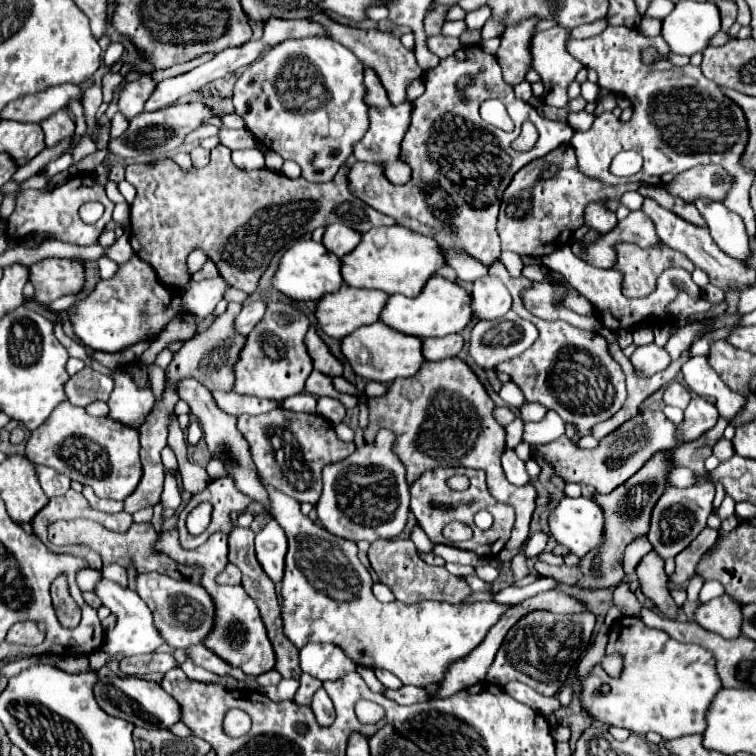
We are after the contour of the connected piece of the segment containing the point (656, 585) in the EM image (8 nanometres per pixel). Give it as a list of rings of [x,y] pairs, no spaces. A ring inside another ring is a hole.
[[[647,553],[641,563],[637,565],[637,577],[641,583],[641,591],[655,601],[657,609],[669,617],[669,619],[677,619],[679,615],[679,607],[675,605],[675,601],[669,595],[669,587],[667,587],[667,575],[663,571],[663,559],[657,553]]]

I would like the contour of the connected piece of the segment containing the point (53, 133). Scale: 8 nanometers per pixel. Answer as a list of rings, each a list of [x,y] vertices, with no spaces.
[[[63,109],[55,117],[49,117],[47,121],[43,121],[41,127],[45,131],[45,145],[47,147],[51,147],[51,145],[59,143],[61,139],[65,139],[65,137],[69,137],[69,135],[75,133],[75,123],[69,117],[67,109]]]

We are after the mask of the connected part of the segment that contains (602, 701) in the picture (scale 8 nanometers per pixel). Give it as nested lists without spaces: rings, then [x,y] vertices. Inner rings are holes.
[[[621,617],[615,621],[615,629],[609,631],[607,653],[615,651],[623,655],[621,677],[611,679],[599,665],[595,665],[581,679],[581,691],[577,697],[593,719],[613,727],[629,729],[635,735],[655,731],[665,741],[703,733],[707,725],[705,711],[713,695],[721,689],[715,661],[709,651],[699,645],[677,643],[665,631],[647,627],[637,617]],[[601,683],[611,687],[607,695],[597,693]]]

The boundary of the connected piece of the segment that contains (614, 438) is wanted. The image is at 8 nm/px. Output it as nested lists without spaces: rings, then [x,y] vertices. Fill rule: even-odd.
[[[645,411],[625,421],[607,437],[603,437],[595,449],[579,449],[565,435],[561,435],[557,441],[551,441],[547,445],[535,445],[531,449],[533,459],[549,463],[555,475],[565,483],[581,483],[597,489],[599,493],[611,493],[615,487],[625,483],[633,473],[637,473],[649,461],[649,457],[679,445],[681,441],[677,437],[677,427],[663,415],[663,411]]]

